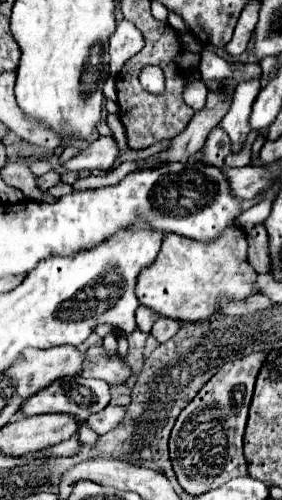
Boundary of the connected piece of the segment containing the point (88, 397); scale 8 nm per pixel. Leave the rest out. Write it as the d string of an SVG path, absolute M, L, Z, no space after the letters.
M67 376L67 378L61 378L61 380L55 380L55 384L47 386L45 390L37 392L35 396L31 396L21 412L27 414L27 416L35 416L35 414L43 414L43 412L59 412L59 414L71 414L75 416L79 428L77 428L77 434L79 434L79 440L83 444L95 444L97 440L97 434L87 426L87 418L95 412L101 412L107 404L109 404L111 396L109 396L109 384L103 382L103 380L87 380L83 376Z

